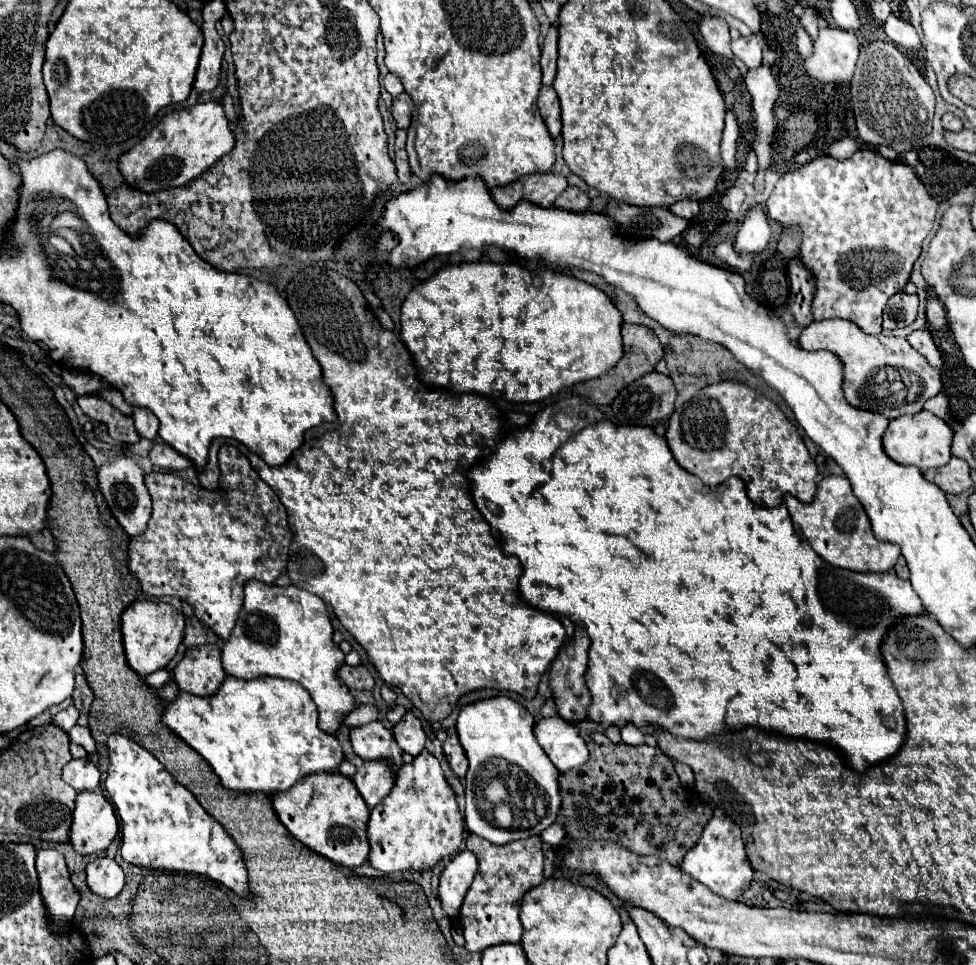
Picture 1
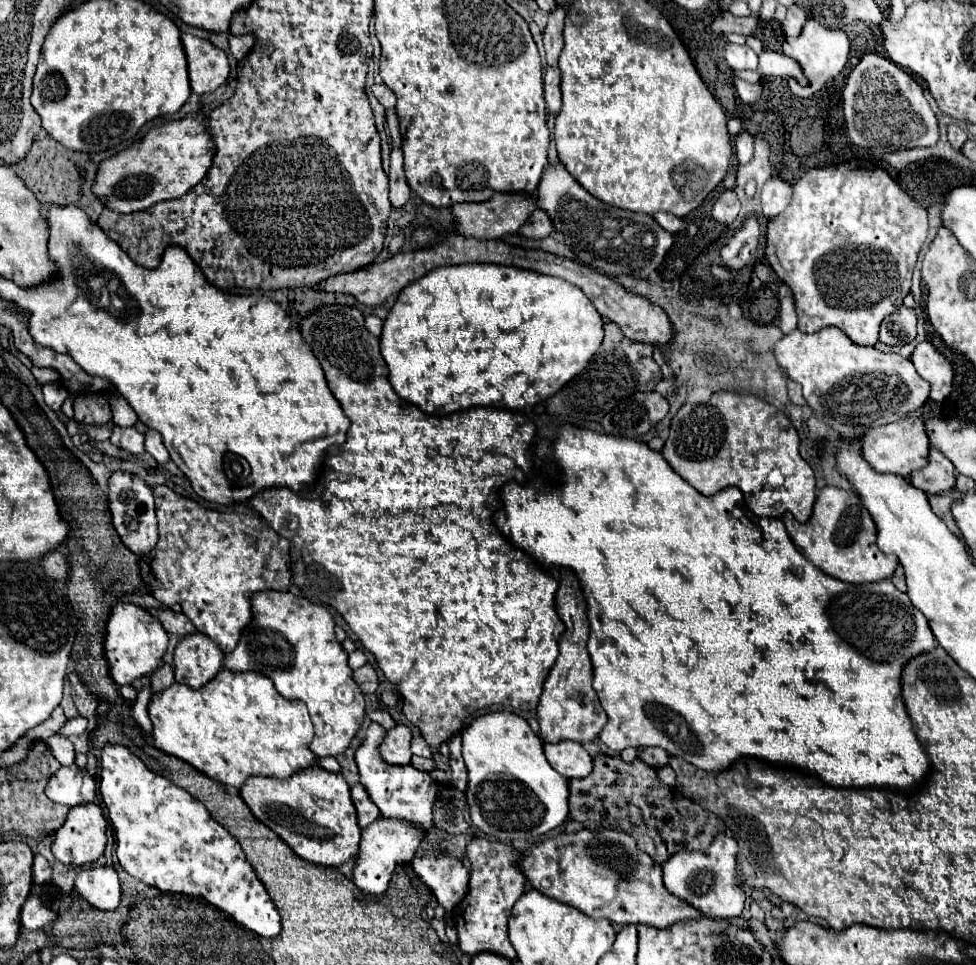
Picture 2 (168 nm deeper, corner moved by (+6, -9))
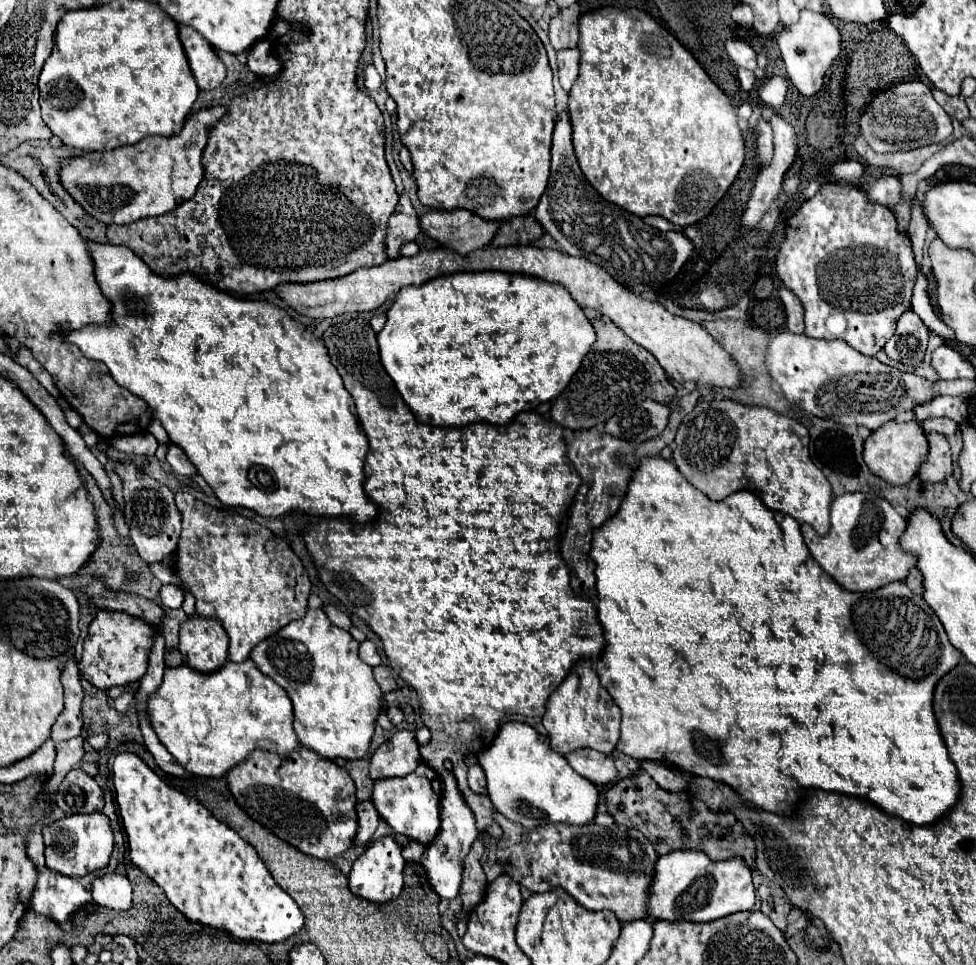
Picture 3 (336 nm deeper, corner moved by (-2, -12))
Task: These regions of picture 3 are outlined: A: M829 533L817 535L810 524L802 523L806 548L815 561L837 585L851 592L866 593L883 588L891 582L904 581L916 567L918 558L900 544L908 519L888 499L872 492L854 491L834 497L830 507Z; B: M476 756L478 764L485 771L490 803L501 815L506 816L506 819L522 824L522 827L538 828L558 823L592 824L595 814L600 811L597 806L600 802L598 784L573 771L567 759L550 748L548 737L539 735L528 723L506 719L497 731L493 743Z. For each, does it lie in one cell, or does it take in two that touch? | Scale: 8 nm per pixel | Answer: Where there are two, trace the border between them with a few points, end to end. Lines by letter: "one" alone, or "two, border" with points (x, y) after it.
A: one
B: one

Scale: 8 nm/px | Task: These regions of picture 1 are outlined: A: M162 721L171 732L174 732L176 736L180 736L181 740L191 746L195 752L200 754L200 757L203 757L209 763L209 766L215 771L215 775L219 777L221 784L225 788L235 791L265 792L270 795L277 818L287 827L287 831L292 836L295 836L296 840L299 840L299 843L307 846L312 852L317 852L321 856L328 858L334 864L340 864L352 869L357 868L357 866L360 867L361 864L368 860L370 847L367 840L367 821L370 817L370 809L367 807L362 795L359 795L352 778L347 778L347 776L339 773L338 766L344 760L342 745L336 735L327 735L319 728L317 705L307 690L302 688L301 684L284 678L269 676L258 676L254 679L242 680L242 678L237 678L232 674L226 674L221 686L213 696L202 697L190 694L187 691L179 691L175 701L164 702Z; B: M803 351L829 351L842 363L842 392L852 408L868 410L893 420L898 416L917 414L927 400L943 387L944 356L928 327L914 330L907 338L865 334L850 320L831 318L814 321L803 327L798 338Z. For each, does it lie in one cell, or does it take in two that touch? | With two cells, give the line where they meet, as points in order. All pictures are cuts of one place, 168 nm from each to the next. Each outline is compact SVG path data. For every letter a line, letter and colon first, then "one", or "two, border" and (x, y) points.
A: two, border (337, 771), (317, 771), (304, 775), (288, 790), (274, 791), (269, 794)
B: two, border (906, 338), (924, 357), (942, 374)

